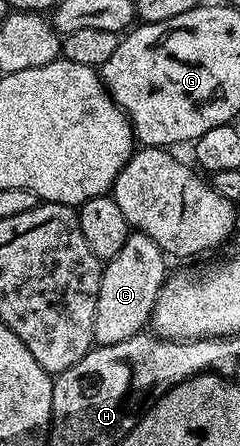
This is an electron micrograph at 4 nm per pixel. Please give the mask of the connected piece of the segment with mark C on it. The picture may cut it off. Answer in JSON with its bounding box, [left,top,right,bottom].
[95,230,166,344]

